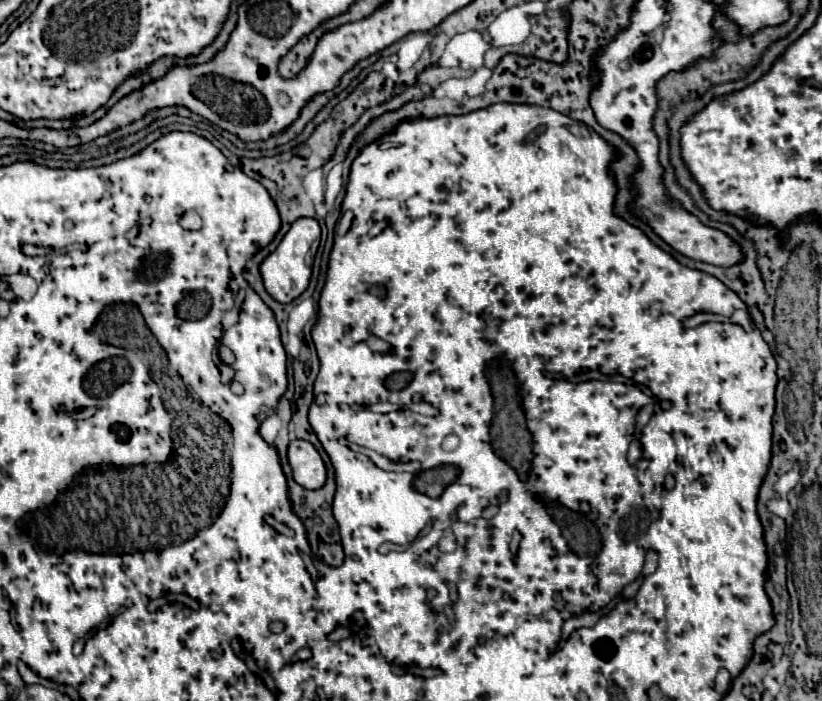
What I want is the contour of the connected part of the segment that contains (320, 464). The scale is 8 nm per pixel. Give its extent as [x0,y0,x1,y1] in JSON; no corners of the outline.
[288,440,326,490]

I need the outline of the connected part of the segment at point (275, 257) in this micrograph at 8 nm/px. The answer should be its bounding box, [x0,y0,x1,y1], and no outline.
[260,218,322,304]

